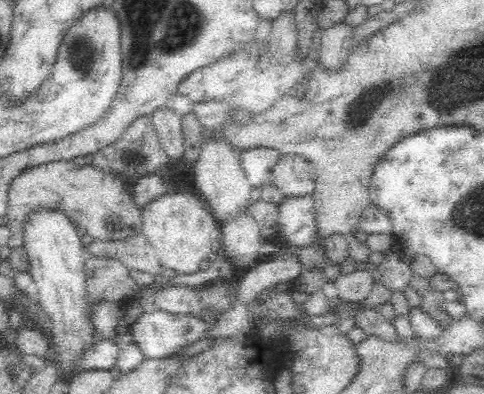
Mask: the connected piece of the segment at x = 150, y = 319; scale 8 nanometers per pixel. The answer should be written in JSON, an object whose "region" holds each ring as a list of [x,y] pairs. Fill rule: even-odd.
{"region":[[[153,307],[148,308],[132,325],[135,342],[147,359],[172,357],[180,348],[184,348],[184,346],[196,342],[199,338],[203,338],[202,334],[208,327],[200,315],[170,314],[165,310]]]}

